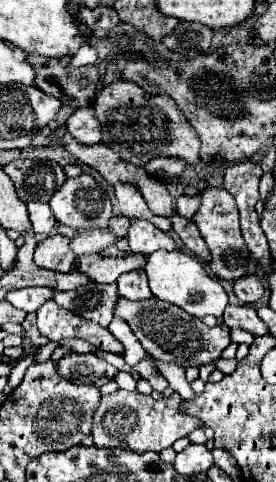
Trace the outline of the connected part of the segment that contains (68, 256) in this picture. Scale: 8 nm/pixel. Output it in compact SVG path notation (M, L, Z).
M61 234L49 236L47 240L39 242L35 250L35 264L47 270L71 272L75 270L75 262L77 262L77 254L71 250L69 238Z

